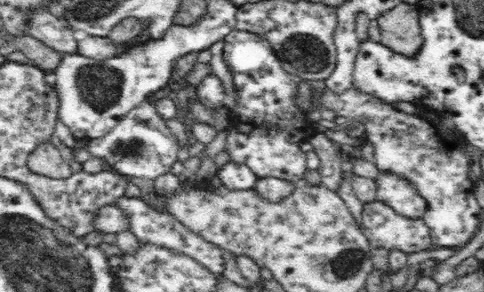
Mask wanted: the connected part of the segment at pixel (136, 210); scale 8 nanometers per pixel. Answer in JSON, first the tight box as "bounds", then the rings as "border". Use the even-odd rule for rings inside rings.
{"bounds":[116,197,224,274],"border":[[[122,197],[116,201],[116,207],[119,207],[129,219],[129,231],[132,232],[142,242],[150,242],[156,246],[170,248],[180,252],[190,258],[198,260],[200,265],[206,266],[210,272],[222,274],[224,271],[224,260],[220,249],[212,249],[212,243],[206,241],[203,237],[190,231],[184,224],[181,224],[172,214],[158,212],[155,208],[148,206],[140,198]]]}

